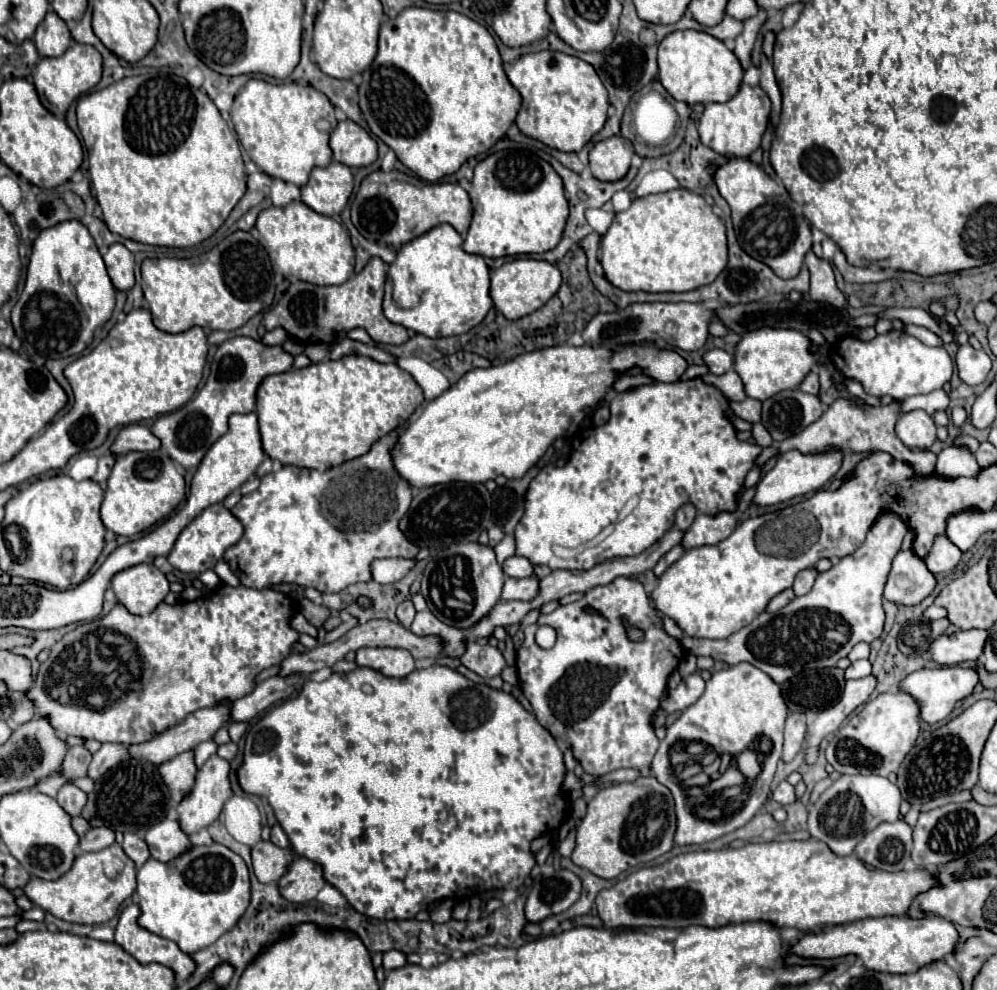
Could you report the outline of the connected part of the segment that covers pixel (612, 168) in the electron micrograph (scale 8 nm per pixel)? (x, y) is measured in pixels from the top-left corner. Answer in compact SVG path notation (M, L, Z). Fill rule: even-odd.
M615 135L593 145L593 149L589 151L589 167L599 181L617 181L629 171L631 157L631 141Z

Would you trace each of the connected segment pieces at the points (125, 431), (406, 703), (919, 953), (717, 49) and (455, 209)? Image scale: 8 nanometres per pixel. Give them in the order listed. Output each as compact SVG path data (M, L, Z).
M127 425L119 431L111 445L111 453L121 457L129 451L155 451L159 449L159 439L143 425Z
M443 665L415 669L403 679L383 677L369 667L357 667L349 673L333 673L321 683L309 679L299 695L285 699L279 703L279 707L275 705L249 727L243 763L237 769L237 781L245 793L267 797L279 825L289 837L291 851L313 863L319 863L325 881L339 889L355 911L373 919L413 919L419 911L427 909L427 905L433 905L445 897L467 897L473 895L473 889L491 891L521 887L535 865L529 843L545 831L559 827L569 817L569 805L561 793L563 777L563 753L551 733L547 733L547 729L537 723L533 713L523 709L523 705L513 695L491 689L489 685L477 685Z
M931 913L923 919L887 915L887 917L861 919L855 923L825 927L819 933L805 935L791 951L799 957L809 957L809 959L833 959L853 953L863 959L867 969L873 971L915 973L933 961L943 961L947 955L953 955L957 943L959 943L959 933L955 925L943 917Z
M685 29L669 33L659 45L659 77L667 93L685 101L687 105L695 103L725 103L741 87L743 69L733 51L725 47L723 41L711 37L709 33L695 29Z
M385 171L369 173L351 203L351 221L359 233L369 241L387 247L401 247L441 223L453 225L457 233L467 233L471 215L473 209L469 195L459 183L425 183L415 179L397 181Z

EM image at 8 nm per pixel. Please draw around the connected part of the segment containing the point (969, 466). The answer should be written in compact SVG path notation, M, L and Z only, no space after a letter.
M953 445L945 447L939 453L935 475L943 479L957 479L957 477L977 477L981 467L977 465L975 457L967 453L967 449L955 449Z

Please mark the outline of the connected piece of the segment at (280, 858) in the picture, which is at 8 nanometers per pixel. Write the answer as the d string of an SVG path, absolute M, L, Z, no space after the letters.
M259 841L251 847L253 873L261 883L277 883L291 863L289 849L281 849L271 841Z

